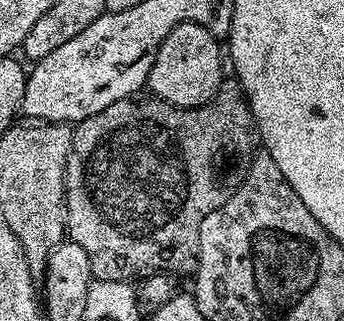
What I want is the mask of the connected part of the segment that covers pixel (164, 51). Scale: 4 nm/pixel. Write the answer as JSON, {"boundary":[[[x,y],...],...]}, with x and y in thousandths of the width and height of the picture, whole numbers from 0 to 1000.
{"boundary":[[[541,65],[503,84],[503,97],[480,109],[427,237],[424,274],[439,277],[442,296],[453,302],[448,312],[480,327],[506,327],[512,340],[570,340],[578,327],[608,321],[608,308],[640,287],[654,252],[654,165],[651,156],[648,165],[637,156],[637,140],[640,118],[573,72]]]}

